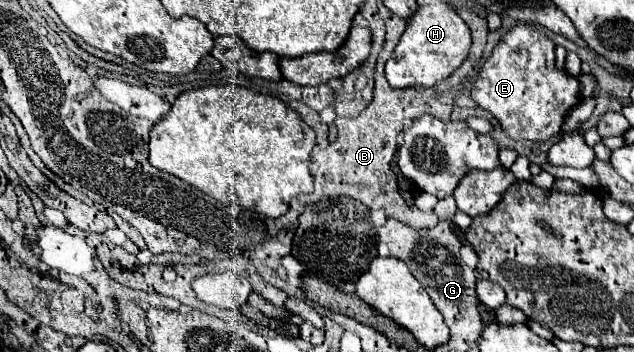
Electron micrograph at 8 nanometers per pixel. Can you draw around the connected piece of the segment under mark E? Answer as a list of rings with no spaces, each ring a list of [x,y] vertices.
[[[516,22],[494,46],[472,84],[470,98],[490,112],[512,140],[542,142],[562,132],[566,114],[582,100],[580,82],[560,70],[554,58],[554,42],[532,24]]]

